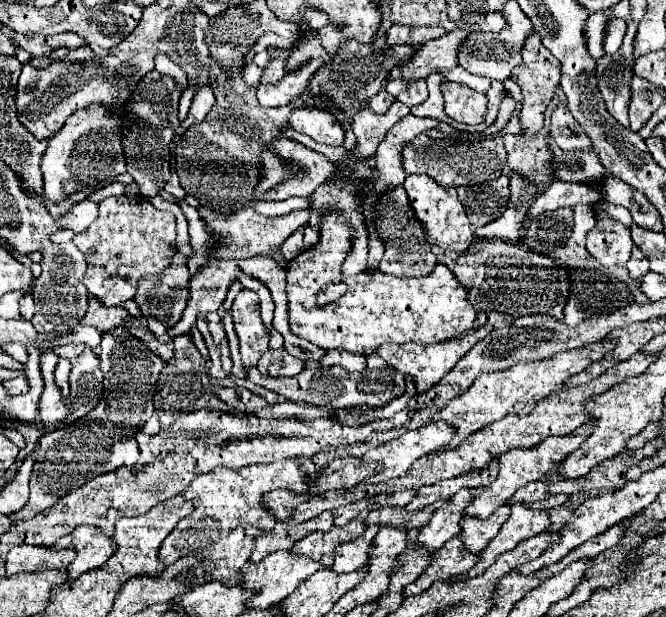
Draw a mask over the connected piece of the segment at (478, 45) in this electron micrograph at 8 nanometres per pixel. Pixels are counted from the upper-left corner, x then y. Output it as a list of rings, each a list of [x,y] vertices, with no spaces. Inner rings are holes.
[[[529,24],[527,28],[507,28],[507,32],[501,34],[487,34],[487,32],[471,32],[465,42],[459,46],[459,66],[463,66],[467,72],[477,74],[477,76],[485,76],[491,80],[499,80],[503,82],[505,78],[511,76],[511,70],[515,66],[521,64],[521,48],[523,48],[523,38],[529,36],[533,32],[533,24]]]

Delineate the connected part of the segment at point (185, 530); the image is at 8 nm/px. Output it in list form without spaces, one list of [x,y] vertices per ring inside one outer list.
[[[281,460],[273,464],[255,464],[241,470],[229,470],[229,468],[215,468],[209,474],[197,476],[189,488],[183,492],[185,500],[197,500],[195,510],[177,522],[169,538],[165,538],[159,546],[159,562],[163,566],[173,564],[185,554],[193,554],[195,550],[207,548],[211,542],[217,542],[225,538],[231,530],[239,526],[255,526],[259,530],[273,530],[275,520],[273,516],[261,506],[263,494],[271,490],[291,490],[295,494],[301,494],[307,490],[305,474],[301,474],[301,468],[295,460]]]

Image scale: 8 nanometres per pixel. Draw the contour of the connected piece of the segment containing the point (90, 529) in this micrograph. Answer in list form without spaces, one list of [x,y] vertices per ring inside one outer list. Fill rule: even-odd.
[[[79,526],[69,536],[59,538],[53,546],[57,550],[73,548],[77,554],[75,560],[67,566],[67,582],[77,580],[89,570],[101,568],[115,550],[113,540],[95,526]]]

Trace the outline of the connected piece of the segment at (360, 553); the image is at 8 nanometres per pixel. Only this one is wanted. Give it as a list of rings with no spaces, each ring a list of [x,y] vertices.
[[[369,526],[357,540],[337,546],[335,558],[333,558],[333,572],[347,574],[347,572],[355,572],[355,570],[363,568],[369,558],[369,546],[371,546],[377,530],[379,530],[379,526]]]

